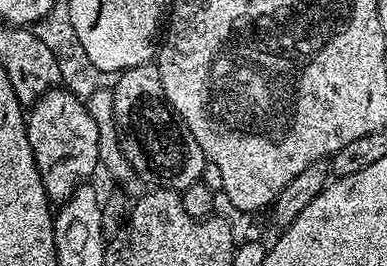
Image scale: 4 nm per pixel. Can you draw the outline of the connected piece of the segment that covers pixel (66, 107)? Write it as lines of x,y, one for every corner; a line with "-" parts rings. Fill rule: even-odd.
65,89
46,92
28,111
26,124
28,145
32,145
32,157
44,181
44,193
51,204
61,205
70,199
70,193
79,183
89,180
94,170
99,170
98,150
100,133
85,102

